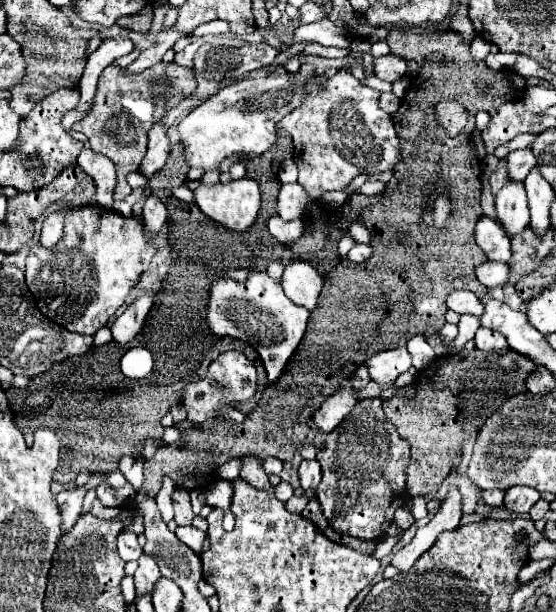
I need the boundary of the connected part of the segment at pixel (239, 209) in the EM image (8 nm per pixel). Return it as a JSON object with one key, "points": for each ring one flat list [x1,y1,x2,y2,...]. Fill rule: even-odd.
{"points":[[253,179,201,185,193,195,197,207,209,219,233,231,251,227,261,207,261,191]]}

